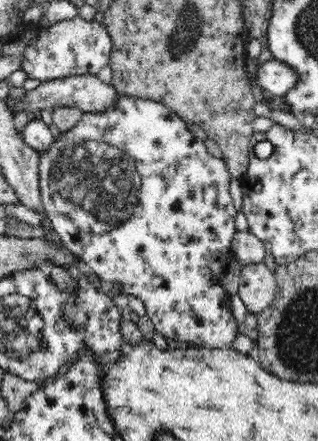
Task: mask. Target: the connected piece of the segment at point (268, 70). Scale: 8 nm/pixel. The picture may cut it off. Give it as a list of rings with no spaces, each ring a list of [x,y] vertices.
[[[269,60],[258,66],[256,83],[261,90],[268,90],[271,94],[282,96],[294,86],[296,76],[289,65],[281,61]]]

